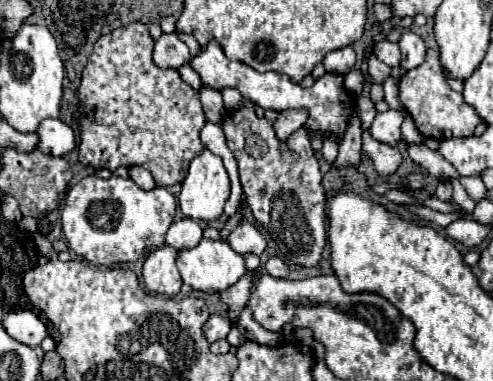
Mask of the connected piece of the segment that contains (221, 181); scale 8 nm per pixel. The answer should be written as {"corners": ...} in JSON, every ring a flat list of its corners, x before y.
{"corners":[[204,150,198,154,198,158,192,160,192,164,188,168,188,174,182,182,182,192,178,196,178,206,180,206,182,214,192,218,192,220,212,222,222,214,228,194,230,194,230,180,228,180,228,174,224,170,222,158]]}

